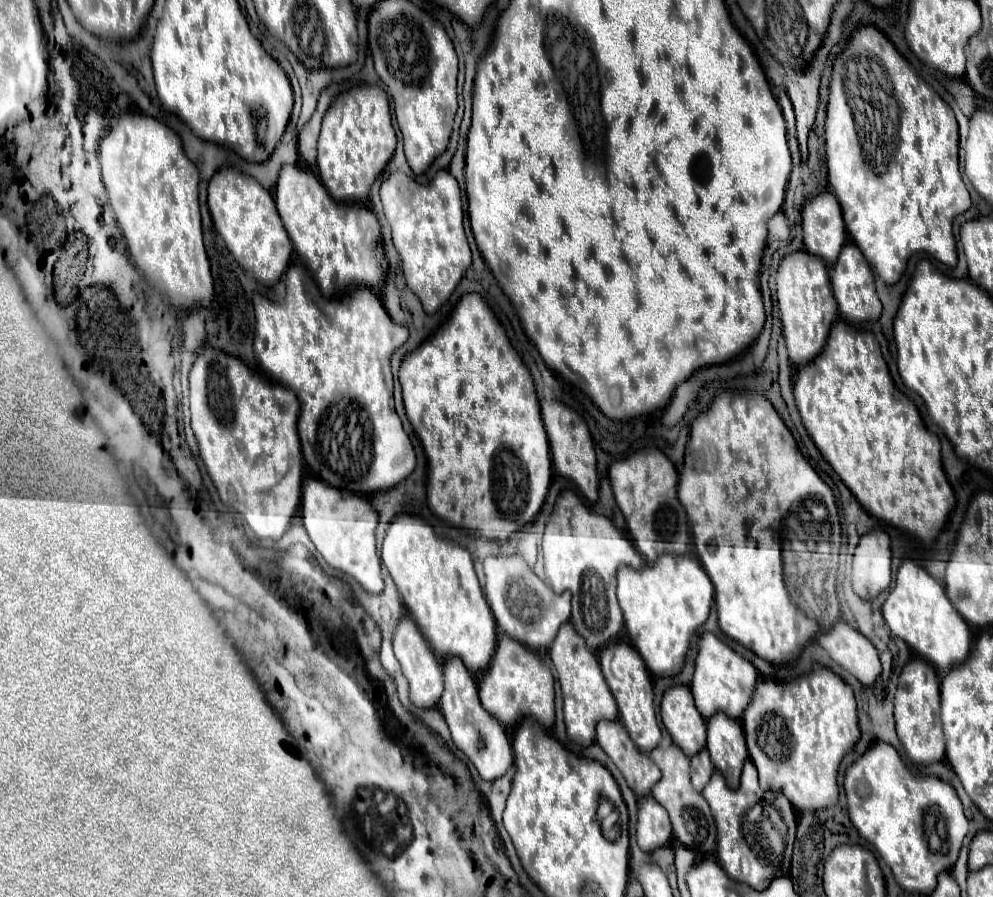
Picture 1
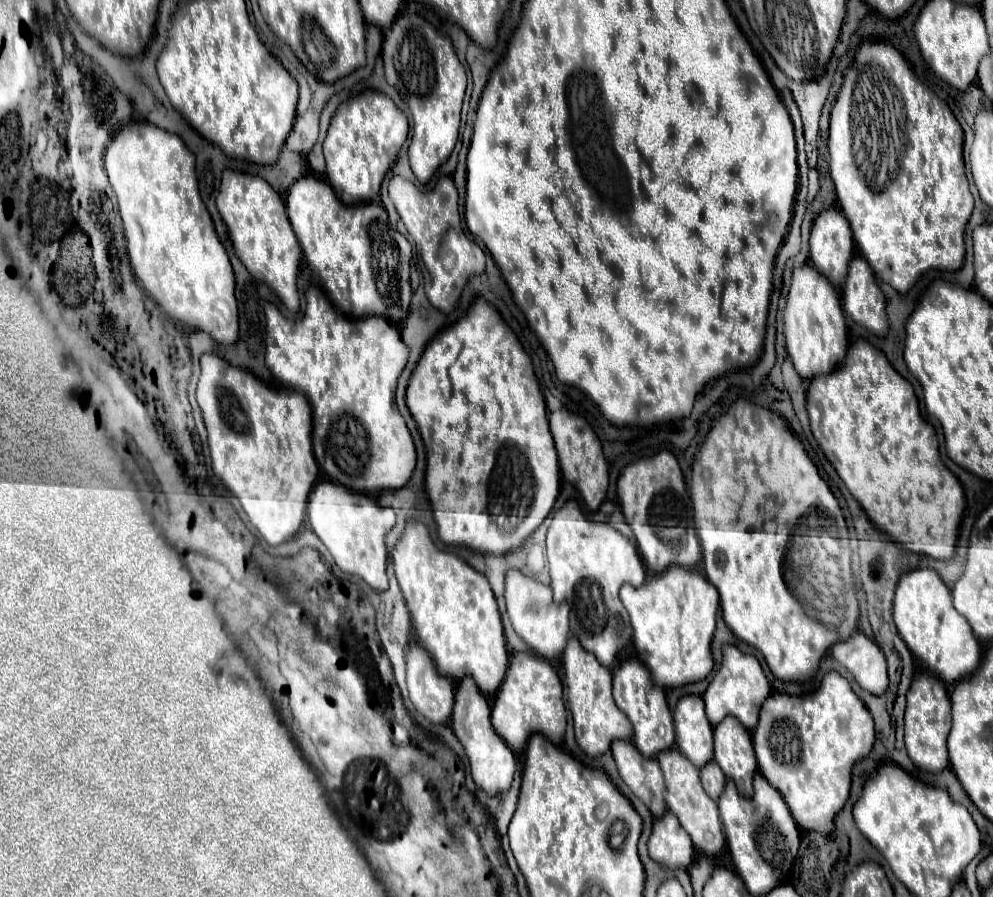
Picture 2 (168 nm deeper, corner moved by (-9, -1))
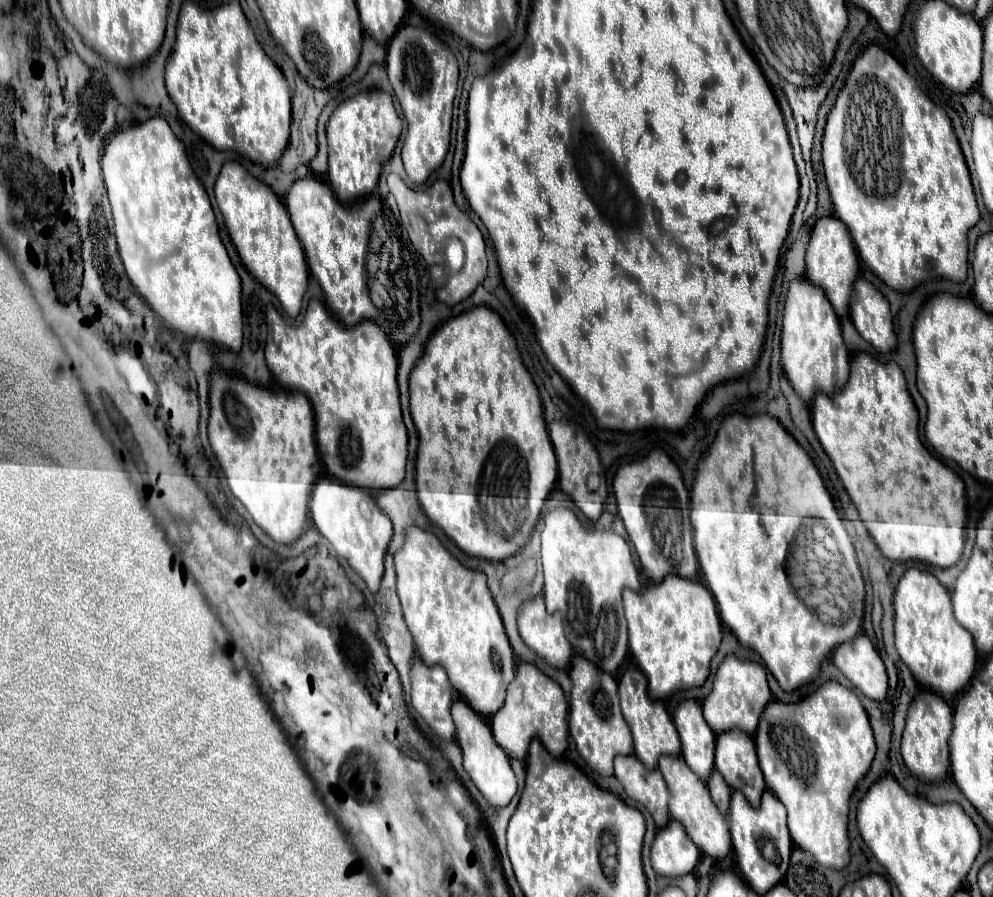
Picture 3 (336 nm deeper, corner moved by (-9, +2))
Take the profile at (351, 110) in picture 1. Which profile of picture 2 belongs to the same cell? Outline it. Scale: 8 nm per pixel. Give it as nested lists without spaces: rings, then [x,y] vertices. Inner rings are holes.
[[[367,90],[337,108],[323,142],[323,154],[327,160],[327,178],[343,204],[373,200],[379,194],[385,172],[407,140],[407,130],[405,112],[377,90]]]

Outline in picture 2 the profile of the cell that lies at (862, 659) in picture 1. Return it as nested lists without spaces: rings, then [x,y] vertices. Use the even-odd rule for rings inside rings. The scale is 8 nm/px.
[[[855,632],[851,638],[831,648],[833,658],[845,666],[855,682],[869,694],[881,696],[887,690],[887,662],[879,646],[863,632]]]

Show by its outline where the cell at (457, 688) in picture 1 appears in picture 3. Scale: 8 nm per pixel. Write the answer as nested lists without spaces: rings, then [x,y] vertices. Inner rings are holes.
[[[461,699],[455,701],[451,707],[451,715],[453,715],[455,727],[457,727],[455,739],[457,739],[459,747],[463,749],[463,765],[465,765],[467,775],[471,777],[471,781],[477,785],[477,789],[483,793],[483,797],[491,805],[495,805],[495,807],[507,805],[517,793],[517,779],[511,769],[509,755],[495,743],[487,721],[479,713],[475,713],[465,701],[461,701]]]

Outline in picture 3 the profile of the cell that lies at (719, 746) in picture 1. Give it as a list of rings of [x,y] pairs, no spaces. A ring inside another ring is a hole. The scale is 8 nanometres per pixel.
[[[729,729],[717,735],[715,767],[731,789],[739,789],[747,801],[757,807],[765,791],[763,773],[757,763],[755,741],[741,729]]]

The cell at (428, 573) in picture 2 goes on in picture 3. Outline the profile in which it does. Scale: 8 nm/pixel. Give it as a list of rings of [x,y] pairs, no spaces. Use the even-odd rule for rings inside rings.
[[[409,527],[405,531],[405,543],[395,553],[397,571],[397,593],[405,613],[405,623],[413,635],[419,657],[427,665],[441,665],[455,691],[479,713],[489,715],[501,709],[505,701],[507,685],[515,677],[515,655],[503,629],[497,605],[487,587],[487,575],[483,571],[471,571],[463,567],[433,535],[419,527]]]

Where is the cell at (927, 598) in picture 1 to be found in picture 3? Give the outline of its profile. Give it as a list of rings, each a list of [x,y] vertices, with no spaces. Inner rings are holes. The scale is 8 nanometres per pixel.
[[[909,569],[899,579],[895,591],[895,645],[903,663],[913,671],[917,683],[925,689],[953,699],[973,677],[977,649],[971,633],[967,633],[953,617],[949,591],[927,571]]]

